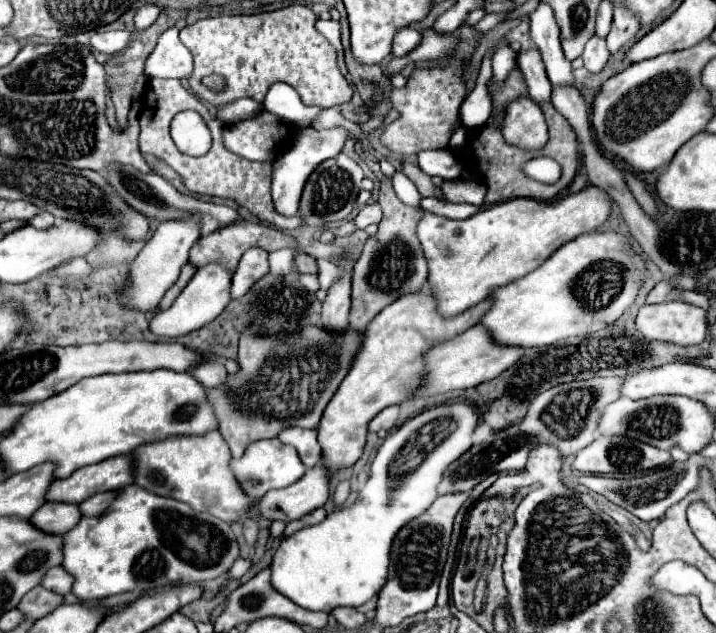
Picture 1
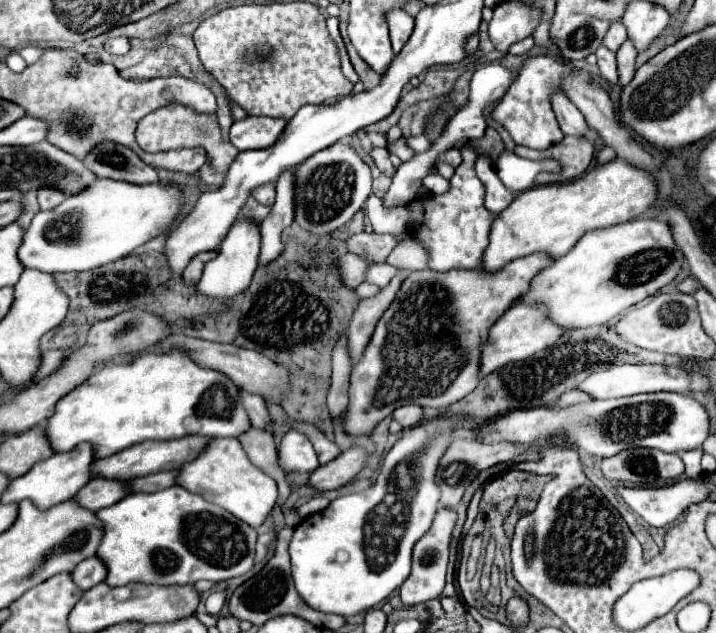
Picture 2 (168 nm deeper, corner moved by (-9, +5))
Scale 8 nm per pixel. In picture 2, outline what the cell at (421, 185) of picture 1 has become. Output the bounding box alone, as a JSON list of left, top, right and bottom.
[388,139,416,161]

